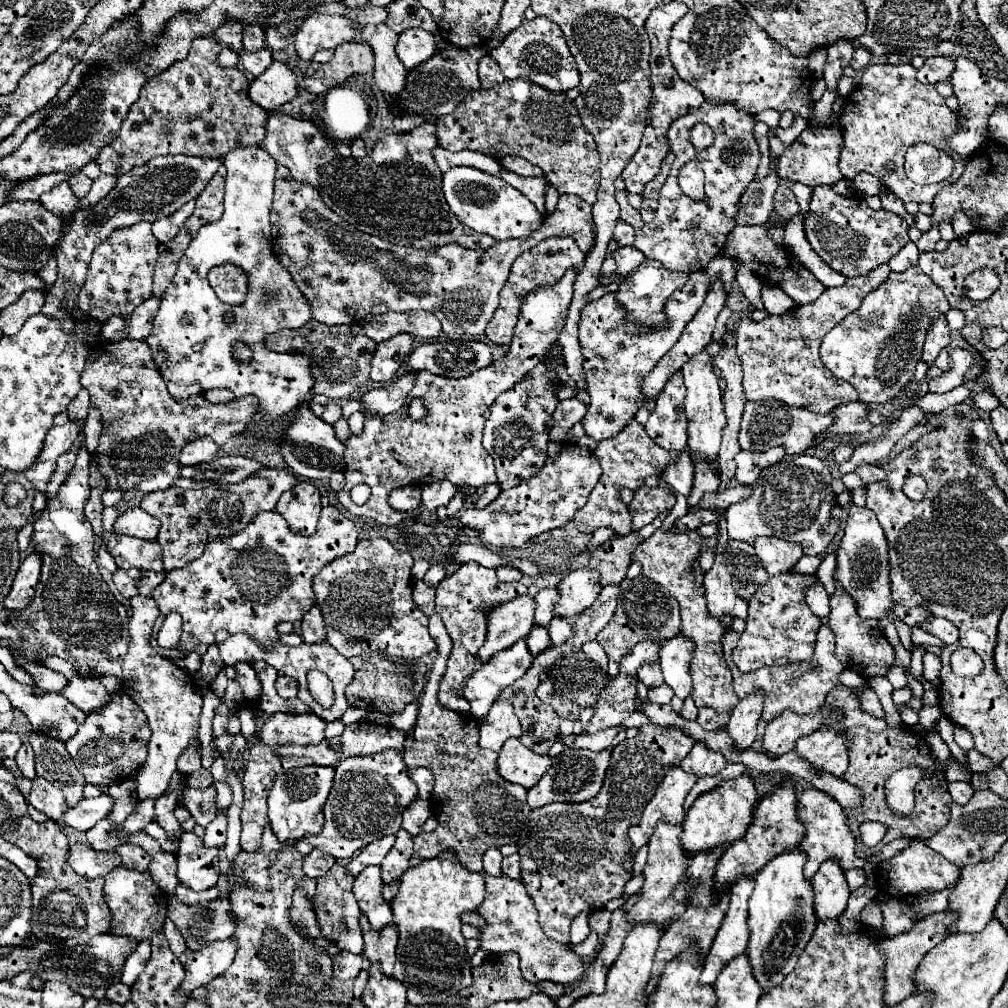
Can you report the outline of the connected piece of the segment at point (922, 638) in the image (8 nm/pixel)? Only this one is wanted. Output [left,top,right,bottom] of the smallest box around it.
[911,628,945,648]

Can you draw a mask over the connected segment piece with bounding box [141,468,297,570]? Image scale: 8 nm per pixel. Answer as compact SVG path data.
M263 468L241 484L221 484L203 490L169 488L169 490L157 490L153 494L147 494L141 500L141 508L161 522L157 540L163 548L165 570L183 568L185 564L189 564L191 560L203 554L205 544L211 538L233 536L235 532L243 530L257 512L275 510L279 496L285 490L291 490L295 482L297 478L289 470Z

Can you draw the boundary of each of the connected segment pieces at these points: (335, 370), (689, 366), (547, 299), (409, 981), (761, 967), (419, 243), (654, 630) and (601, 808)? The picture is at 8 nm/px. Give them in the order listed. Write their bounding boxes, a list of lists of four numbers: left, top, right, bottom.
[[265,320,375,398],[681,350,725,508],[337,270,577,526],[389,850,485,1004],[745,850,817,994],[261,114,493,250],[597,576,681,676],[517,724,691,944]]

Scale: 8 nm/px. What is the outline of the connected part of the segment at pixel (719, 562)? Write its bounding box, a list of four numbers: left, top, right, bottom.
[705,508,735,618]

